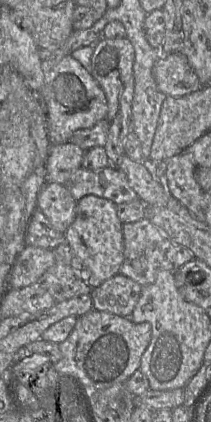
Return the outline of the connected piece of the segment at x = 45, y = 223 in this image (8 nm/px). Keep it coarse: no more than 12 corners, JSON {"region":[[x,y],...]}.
{"region":[[36,210],[28,223],[25,245],[53,250],[65,233],[55,230]]}

